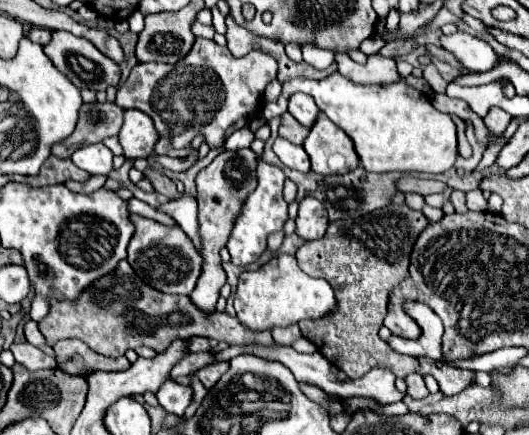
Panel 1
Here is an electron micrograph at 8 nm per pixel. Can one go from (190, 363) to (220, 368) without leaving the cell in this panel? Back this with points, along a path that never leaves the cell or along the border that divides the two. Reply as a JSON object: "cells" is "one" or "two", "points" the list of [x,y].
{"cells":"two","points":[[195,374],[197,371],[199,371],[199,369],[202,369],[203,367],[210,365],[213,361]]}

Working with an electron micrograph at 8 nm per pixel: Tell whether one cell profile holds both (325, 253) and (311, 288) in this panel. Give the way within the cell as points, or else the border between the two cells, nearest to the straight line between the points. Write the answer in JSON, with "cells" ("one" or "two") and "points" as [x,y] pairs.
{"cells":"two","points":[[295,256],[299,267],[305,273],[316,278],[326,279],[331,284],[337,299]]}

